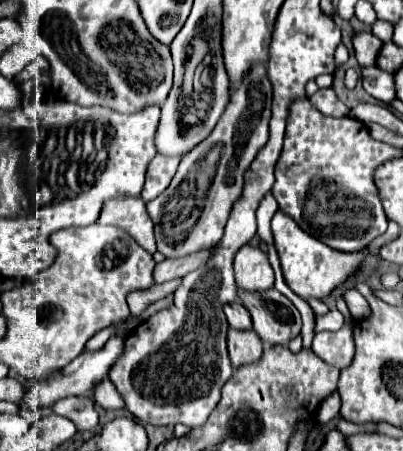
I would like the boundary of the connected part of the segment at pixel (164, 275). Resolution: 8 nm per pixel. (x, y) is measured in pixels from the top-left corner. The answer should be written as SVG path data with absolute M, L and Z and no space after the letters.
M212 249L200 251L200 255L188 255L184 259L164 259L152 271L154 283L164 283L164 281L172 281L176 277L184 277L188 271L200 267L200 263L204 263L204 259L208 259L210 253L212 253Z

